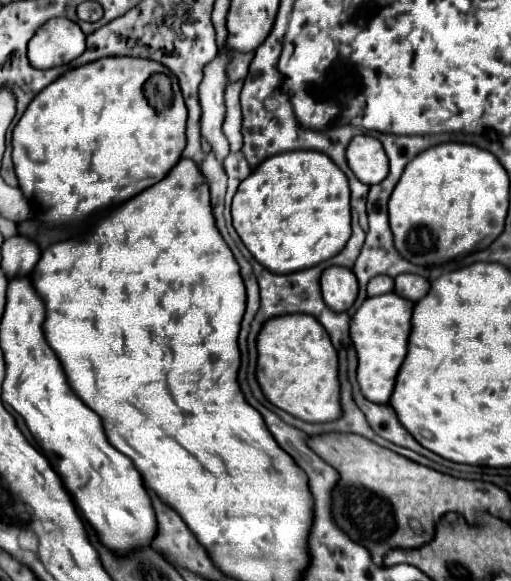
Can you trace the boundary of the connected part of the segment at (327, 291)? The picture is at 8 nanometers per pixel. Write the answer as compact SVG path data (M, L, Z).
M329 266L321 274L321 294L335 312L345 312L357 298L357 278L345 266Z

